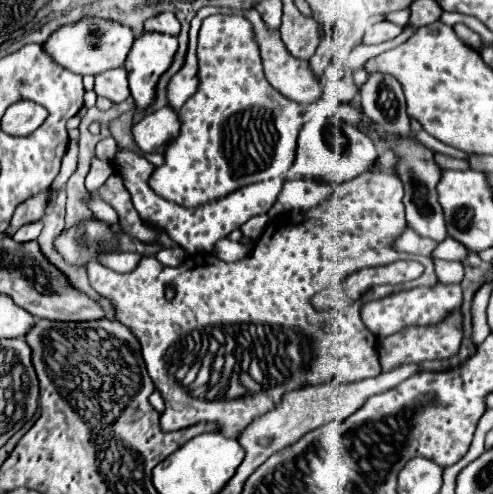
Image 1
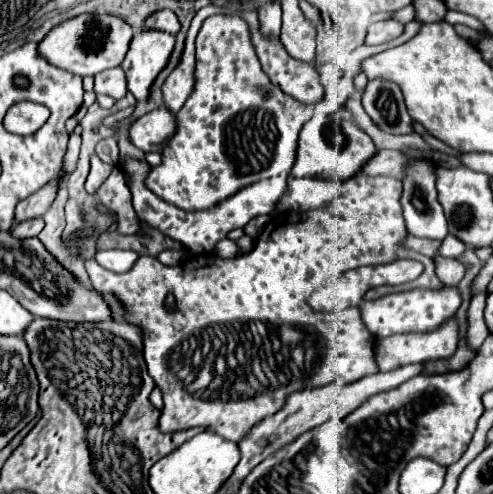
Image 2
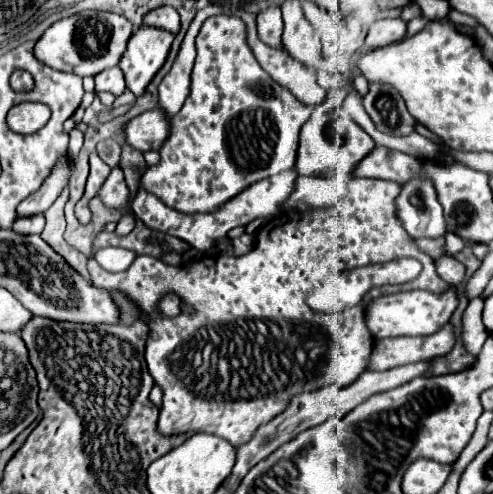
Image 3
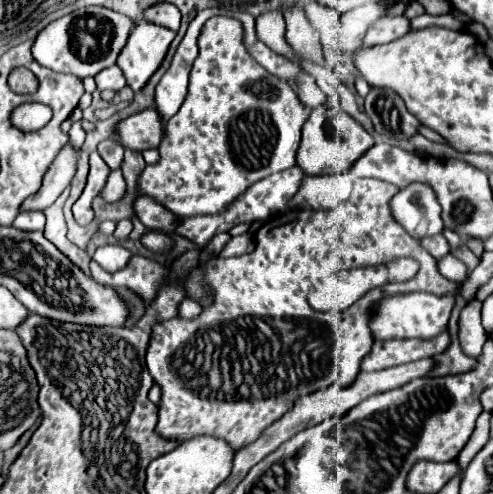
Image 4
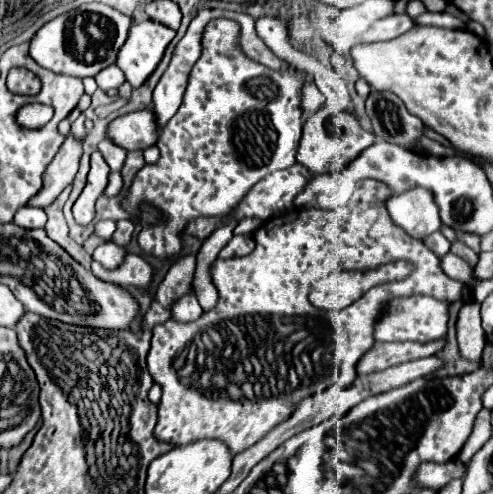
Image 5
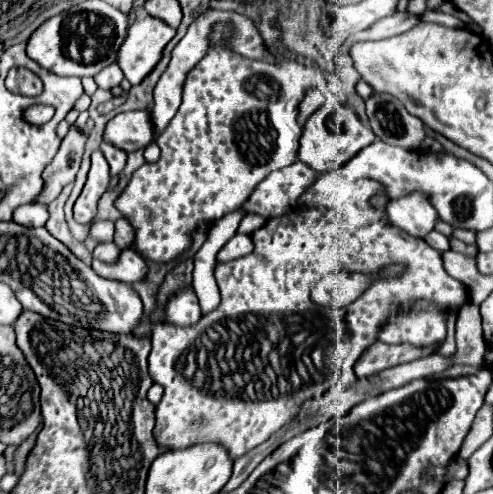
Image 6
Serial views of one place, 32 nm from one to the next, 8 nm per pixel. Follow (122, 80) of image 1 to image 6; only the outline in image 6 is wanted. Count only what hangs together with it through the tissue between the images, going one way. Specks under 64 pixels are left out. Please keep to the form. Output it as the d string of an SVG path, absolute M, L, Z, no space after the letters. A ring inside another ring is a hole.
M114 62L114 64L110 64L108 68L104 68L104 70L102 70L94 80L96 80L98 88L110 90L110 88L118 86L118 84L124 80L124 72L122 72L122 70L120 70L120 66Z

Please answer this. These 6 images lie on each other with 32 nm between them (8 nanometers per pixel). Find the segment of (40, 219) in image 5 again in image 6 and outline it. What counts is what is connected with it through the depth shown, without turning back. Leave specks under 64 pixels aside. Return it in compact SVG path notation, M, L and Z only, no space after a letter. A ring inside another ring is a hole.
M30 202L30 204L24 204L20 208L16 208L14 212L14 220L22 226L30 226L30 228L36 228L36 226L44 226L46 220L48 220L50 212L48 212L48 206L46 204L40 204L40 202Z

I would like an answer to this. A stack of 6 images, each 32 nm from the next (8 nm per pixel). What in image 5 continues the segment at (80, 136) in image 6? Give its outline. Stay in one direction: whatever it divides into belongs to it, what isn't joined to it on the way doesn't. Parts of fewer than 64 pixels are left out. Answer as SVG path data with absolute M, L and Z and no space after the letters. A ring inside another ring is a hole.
M68 134L64 144L60 146L58 154L54 156L54 160L50 162L50 166L44 172L44 186L42 190L28 202L30 206L40 206L46 208L48 204L52 204L58 194L72 184L76 172L78 172L78 164L80 164L80 156L82 156L82 140L78 140L74 134Z

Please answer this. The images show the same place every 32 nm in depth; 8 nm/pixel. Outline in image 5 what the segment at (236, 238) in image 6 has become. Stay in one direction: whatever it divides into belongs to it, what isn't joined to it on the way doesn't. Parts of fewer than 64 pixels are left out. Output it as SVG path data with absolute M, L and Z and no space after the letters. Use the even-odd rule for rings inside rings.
M234 236L218 254L218 258L238 258L238 256L246 256L254 250L254 240L252 236Z

